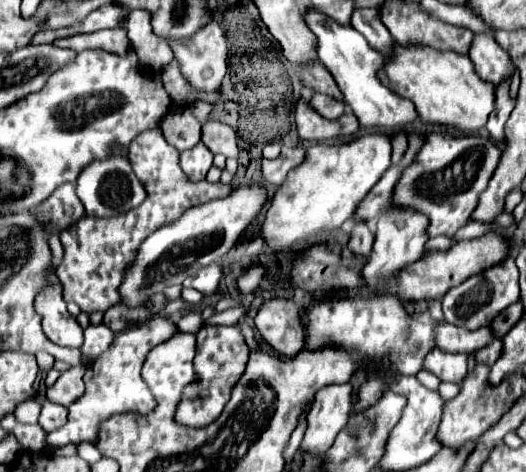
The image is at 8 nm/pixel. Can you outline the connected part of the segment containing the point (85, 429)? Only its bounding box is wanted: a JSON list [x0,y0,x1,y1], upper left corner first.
[46,315,176,449]

